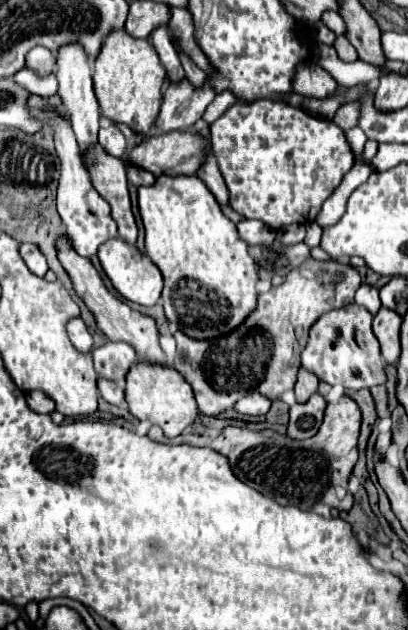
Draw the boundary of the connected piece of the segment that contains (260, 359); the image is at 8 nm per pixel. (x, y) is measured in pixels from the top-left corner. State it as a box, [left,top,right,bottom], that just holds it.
[174,257,362,415]

